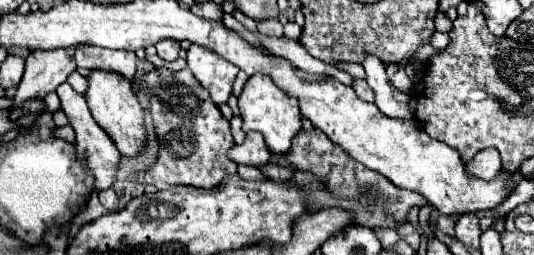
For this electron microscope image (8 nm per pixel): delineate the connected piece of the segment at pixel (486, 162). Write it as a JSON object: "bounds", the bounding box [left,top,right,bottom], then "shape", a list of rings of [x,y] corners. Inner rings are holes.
{"bounds":[466,148,502,180],"shape":[[[494,148],[480,150],[466,166],[468,166],[468,172],[470,172],[472,176],[484,178],[484,180],[494,178],[494,176],[502,170],[502,166],[500,166],[500,154],[498,154],[498,150],[494,150]]]}

